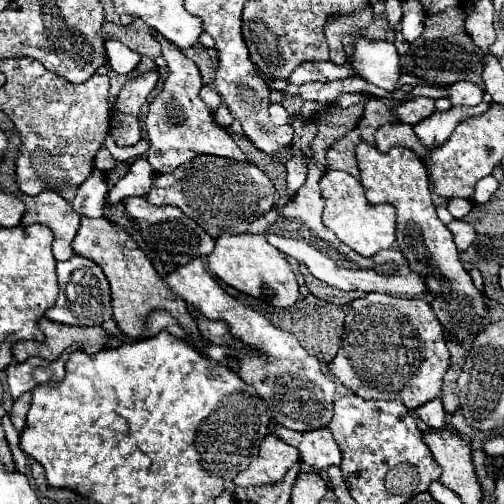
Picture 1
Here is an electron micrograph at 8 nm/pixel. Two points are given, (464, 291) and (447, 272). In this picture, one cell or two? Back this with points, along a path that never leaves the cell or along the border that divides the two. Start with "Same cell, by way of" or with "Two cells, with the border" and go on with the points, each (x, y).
Same cell, by way of (460, 278)

